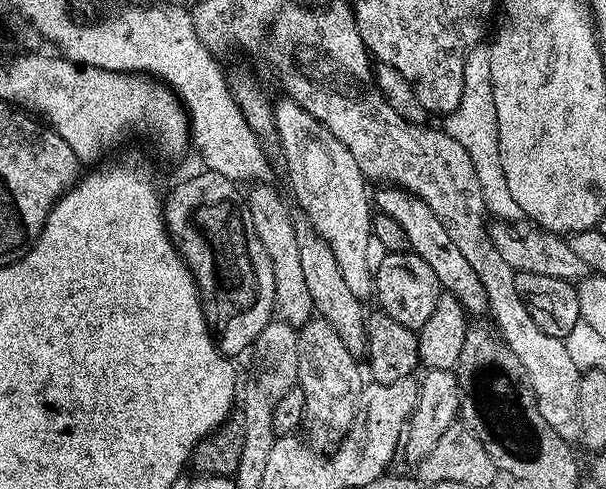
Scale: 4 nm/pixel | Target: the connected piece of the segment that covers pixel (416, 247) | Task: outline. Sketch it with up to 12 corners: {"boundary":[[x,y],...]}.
{"boundary":[[382,185],[373,206],[400,223],[409,250],[471,316],[490,310],[471,262],[440,217],[403,187]]}

